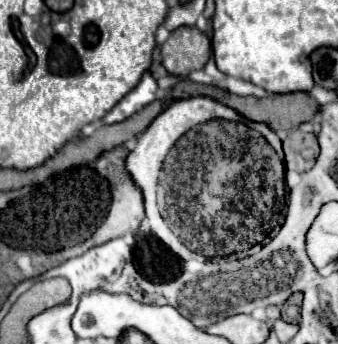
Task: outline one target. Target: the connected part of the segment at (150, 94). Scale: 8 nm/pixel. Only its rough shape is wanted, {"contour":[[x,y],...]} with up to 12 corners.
{"contour":[[146,71],[140,83],[104,123],[120,123],[158,97],[158,83]]}

